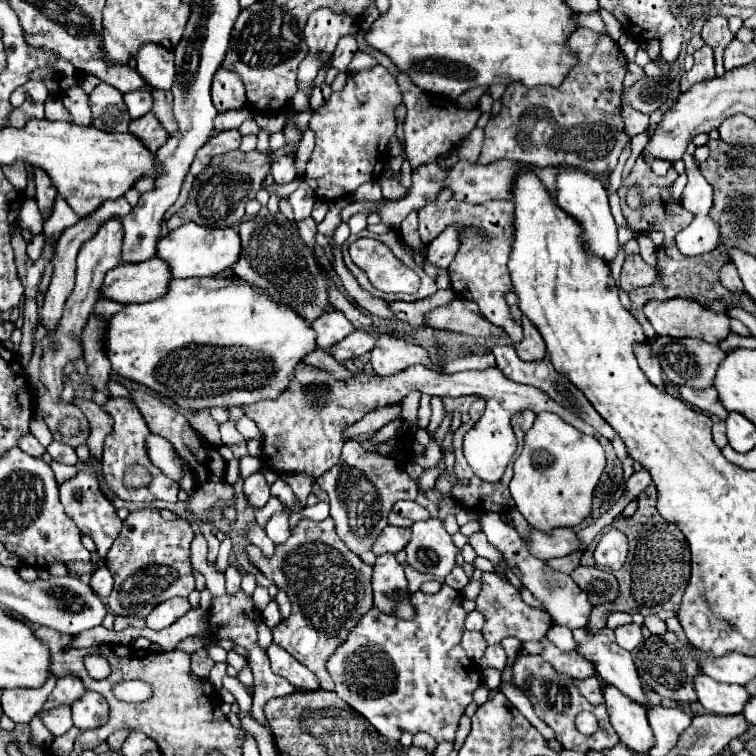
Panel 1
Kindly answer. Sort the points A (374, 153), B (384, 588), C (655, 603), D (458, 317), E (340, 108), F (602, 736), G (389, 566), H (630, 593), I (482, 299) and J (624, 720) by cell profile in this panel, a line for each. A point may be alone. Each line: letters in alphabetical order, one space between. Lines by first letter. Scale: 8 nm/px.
A E
B G
C H
D
F
I
J

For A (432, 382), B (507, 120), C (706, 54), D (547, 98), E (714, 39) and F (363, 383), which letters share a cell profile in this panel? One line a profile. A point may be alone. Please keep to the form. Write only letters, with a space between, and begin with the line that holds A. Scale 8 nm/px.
A F
B D
C
E

